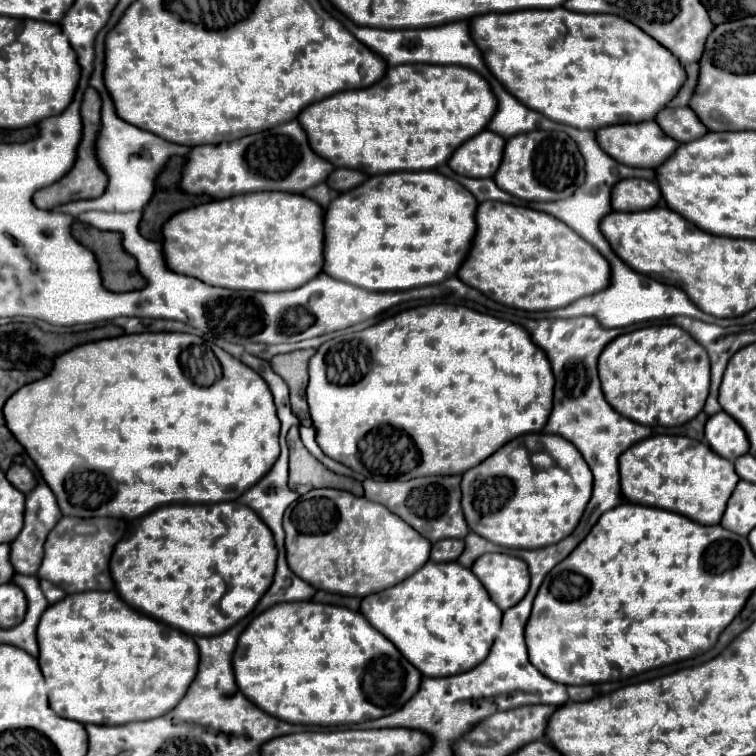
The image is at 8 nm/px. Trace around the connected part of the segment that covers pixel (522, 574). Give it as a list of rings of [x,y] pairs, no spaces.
[[[484,554],[480,556],[472,572],[482,582],[492,602],[500,610],[516,606],[528,592],[530,574],[524,560],[510,554]]]

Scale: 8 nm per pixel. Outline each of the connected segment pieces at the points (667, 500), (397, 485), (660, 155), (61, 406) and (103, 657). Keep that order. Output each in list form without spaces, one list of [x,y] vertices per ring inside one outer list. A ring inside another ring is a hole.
[[[686,436],[646,438],[620,456],[620,488],[628,502],[680,512],[698,524],[720,524],[738,480],[732,462],[712,452],[706,442]]]
[[[424,476],[408,482],[364,480],[364,498],[384,504],[392,514],[400,516],[430,542],[442,538],[464,538],[468,534],[468,524],[460,508],[460,480],[462,476]]]
[[[644,120],[636,124],[612,124],[596,130],[596,140],[608,156],[612,156],[616,162],[622,162],[626,166],[638,166],[638,168],[656,168],[660,166],[676,148],[678,142],[666,136],[660,126],[656,126],[654,120]]]
[[[142,332],[142,334],[124,334],[118,338],[106,338],[98,342],[88,342],[76,346],[60,356],[56,356],[54,366],[48,376],[30,382],[16,390],[4,404],[6,426],[12,436],[24,446],[26,454],[38,466],[44,482],[50,486],[54,496],[58,498],[58,506],[62,516],[74,518],[122,518],[134,520],[140,518],[164,504],[188,502],[188,504],[210,504],[210,502],[230,502],[238,500],[248,488],[252,488],[276,462],[280,454],[278,432],[280,420],[276,416],[276,406],[272,404],[272,392],[268,392],[268,384],[264,384],[262,376],[252,372],[238,358],[230,356],[222,348],[212,342],[202,340],[194,334],[182,332]]]
[[[110,590],[110,592],[80,592],[80,594],[68,594],[64,600],[52,604],[46,608],[46,612],[42,614],[40,618],[40,624],[38,624],[38,646],[40,646],[40,656],[38,656],[38,664],[40,664],[40,670],[42,670],[42,676],[46,680],[46,688],[48,688],[48,700],[50,700],[50,708],[62,716],[62,718],[68,718],[68,720],[76,720],[80,724],[128,724],[128,722],[138,722],[138,720],[148,720],[148,718],[158,718],[166,712],[170,712],[178,702],[180,698],[186,694],[190,682],[194,680],[196,676],[196,670],[198,670],[198,648],[194,644],[194,640],[168,626],[168,624],[162,624],[154,618],[148,618],[136,610],[132,610],[128,604],[124,604],[124,600],[120,600],[120,596],[116,594],[116,590]]]

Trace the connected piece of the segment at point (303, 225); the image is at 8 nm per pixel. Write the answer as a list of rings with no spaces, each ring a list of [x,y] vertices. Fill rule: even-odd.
[[[254,192],[254,194],[242,194],[242,196],[232,196],[220,200],[212,200],[208,204],[200,204],[188,210],[182,210],[174,214],[162,228],[162,248],[164,248],[164,262],[170,266],[172,272],[176,274],[186,274],[198,280],[204,280],[210,286],[220,286],[228,290],[256,290],[256,292],[280,292],[284,288],[298,288],[300,284],[306,284],[316,276],[316,272],[322,270],[324,266],[324,210],[310,198],[300,196],[300,194],[288,194],[288,192]]]

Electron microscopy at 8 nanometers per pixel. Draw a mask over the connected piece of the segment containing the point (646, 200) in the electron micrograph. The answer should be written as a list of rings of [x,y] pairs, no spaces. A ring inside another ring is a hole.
[[[642,178],[618,180],[612,188],[612,210],[638,212],[654,208],[660,200],[660,190],[654,182]]]

